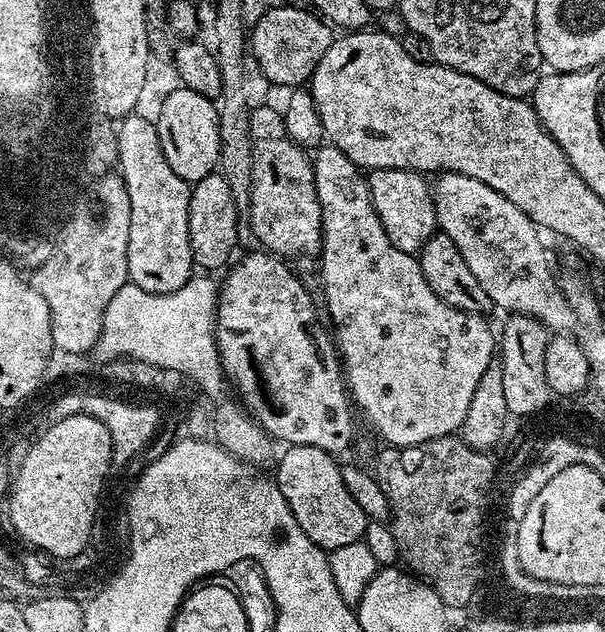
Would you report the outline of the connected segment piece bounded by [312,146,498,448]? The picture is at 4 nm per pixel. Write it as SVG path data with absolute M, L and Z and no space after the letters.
M321 146L315 149L312 160L314 170L314 186L320 203L320 217L322 218L322 234L324 239L320 242L318 253L318 267L321 274L321 282L325 286L326 299L329 302L330 314L333 315L334 344L338 349L339 359L342 361L342 375L346 381L346 387L354 401L355 407L364 411L366 419L372 423L372 428L384 439L383 443L398 448L409 448L415 444L421 444L427 440L436 440L440 436L452 436L463 425L466 418L466 410L470 410L470 398L474 398L474 390L478 390L478 382L482 382L482 374L494 363L494 353L498 348L498 340L494 335L494 328L484 321L483 315L475 312L463 312L438 298L434 290L422 278L419 259L411 252L398 250L386 238L386 230L382 230L382 222L378 222L378 214L372 205L370 190L365 173L342 152L333 146Z

